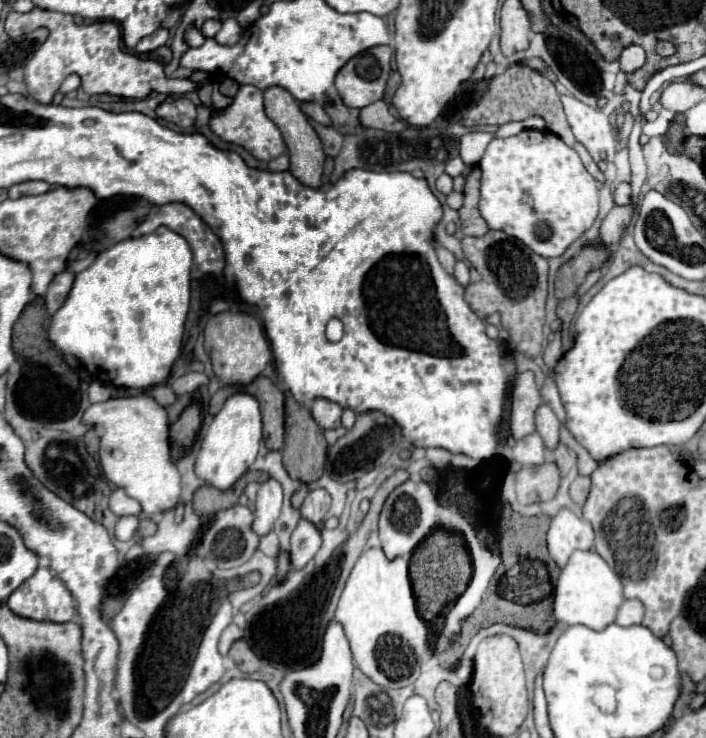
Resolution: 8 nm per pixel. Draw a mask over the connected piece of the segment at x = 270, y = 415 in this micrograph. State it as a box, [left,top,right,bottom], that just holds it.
[246,378,284,450]

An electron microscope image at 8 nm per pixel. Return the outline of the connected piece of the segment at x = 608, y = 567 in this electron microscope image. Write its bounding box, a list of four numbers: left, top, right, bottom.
[554,532,638,632]

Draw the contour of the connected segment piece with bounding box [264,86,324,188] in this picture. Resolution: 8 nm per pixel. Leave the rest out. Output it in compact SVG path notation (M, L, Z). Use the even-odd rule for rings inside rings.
M278 86L268 88L264 92L264 108L266 108L266 116L280 128L280 132L284 136L284 142L288 146L292 176L310 188L318 188L322 184L324 150L322 150L322 142L320 142L316 130L312 128L312 124L308 124L308 116L300 110L296 100L286 90L282 90Z

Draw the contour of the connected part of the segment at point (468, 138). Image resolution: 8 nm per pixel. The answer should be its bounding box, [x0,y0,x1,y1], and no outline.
[460,132,494,166]

